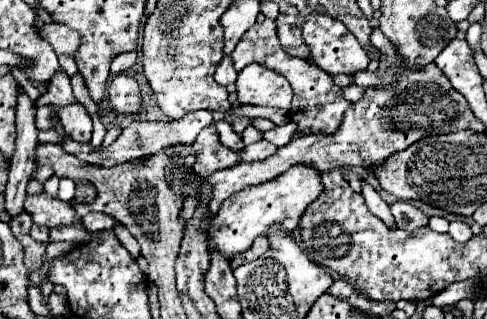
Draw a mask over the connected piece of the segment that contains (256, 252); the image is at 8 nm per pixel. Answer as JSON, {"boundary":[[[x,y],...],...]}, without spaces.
{"boundary":[[[259,237],[259,241],[253,243],[253,247],[251,247],[249,251],[245,251],[243,255],[239,255],[239,257],[235,257],[235,259],[231,261],[231,267],[235,269],[237,265],[243,265],[243,263],[249,263],[249,261],[259,259],[267,249],[269,249],[269,239],[267,239],[267,237]]]}

